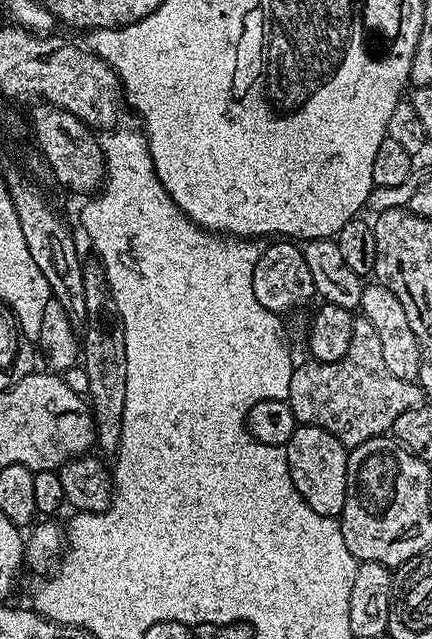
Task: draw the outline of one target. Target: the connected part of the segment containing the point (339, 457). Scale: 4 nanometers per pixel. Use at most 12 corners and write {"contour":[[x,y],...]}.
{"contour":[[298,425],[284,447],[299,496],[319,516],[340,516],[347,447]]}

